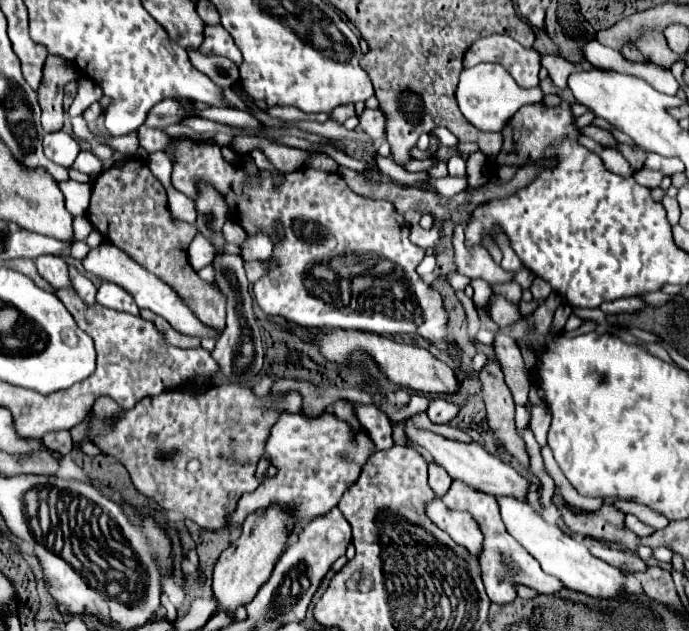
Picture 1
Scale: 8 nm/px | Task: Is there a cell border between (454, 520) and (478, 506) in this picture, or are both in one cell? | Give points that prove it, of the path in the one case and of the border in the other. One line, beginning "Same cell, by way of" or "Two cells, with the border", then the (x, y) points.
Two cells, with the border (440, 499), (453, 510), (470, 512), (475, 517), (476, 523), (479, 523), (484, 534), (484, 550), (478, 559)

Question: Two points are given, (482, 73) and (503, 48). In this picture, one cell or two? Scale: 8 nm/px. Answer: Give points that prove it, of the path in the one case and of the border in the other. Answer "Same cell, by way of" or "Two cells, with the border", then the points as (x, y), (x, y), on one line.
Two cells, with the border (464, 69), (473, 68), (473, 66), (482, 63), (500, 64), (511, 74), (521, 88), (533, 89), (539, 86)

